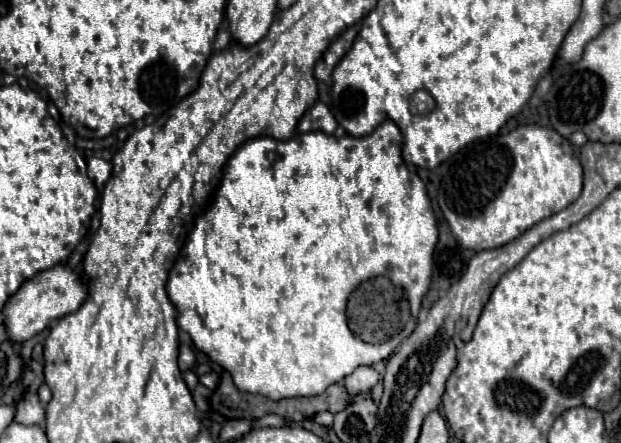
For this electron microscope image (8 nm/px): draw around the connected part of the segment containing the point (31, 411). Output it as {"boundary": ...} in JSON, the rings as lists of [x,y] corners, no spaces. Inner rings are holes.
{"boundary":[[[27,393],[17,403],[17,423],[23,425],[45,425],[45,407],[41,405],[37,393]]]}

